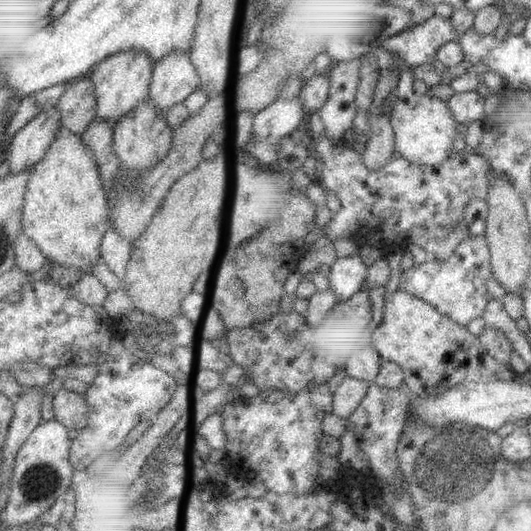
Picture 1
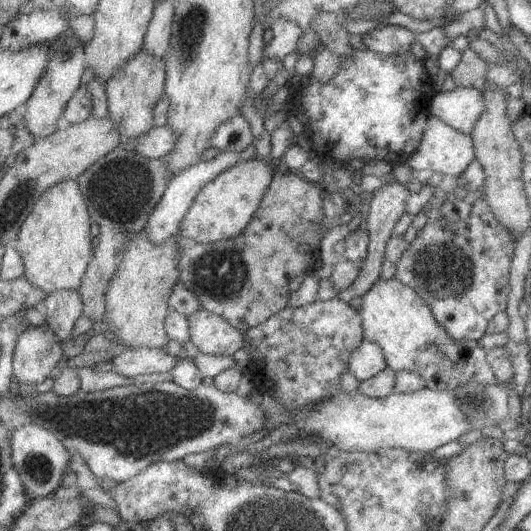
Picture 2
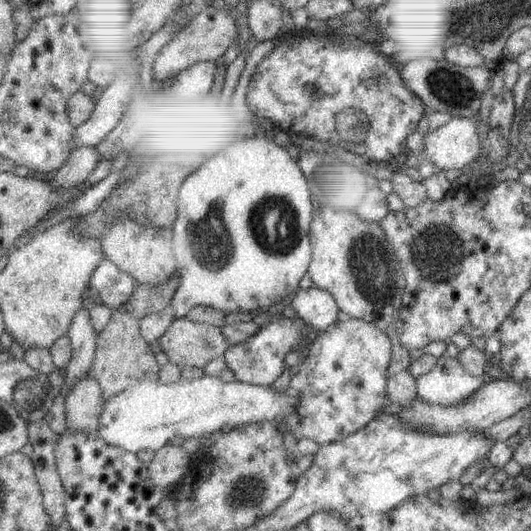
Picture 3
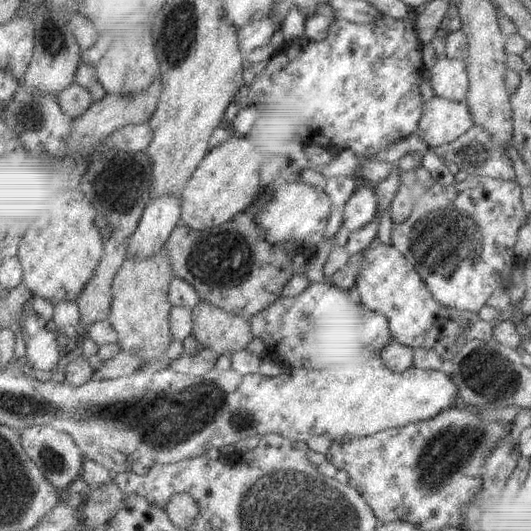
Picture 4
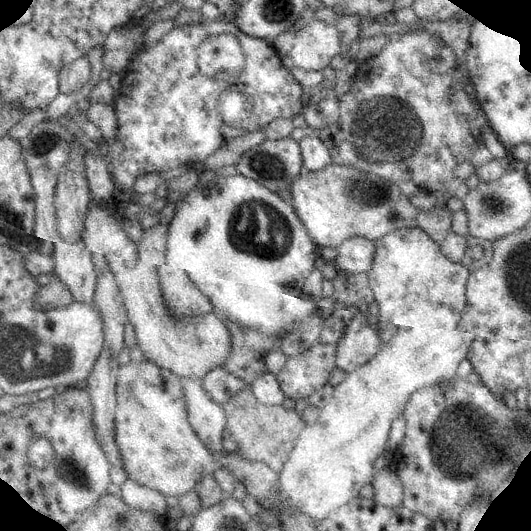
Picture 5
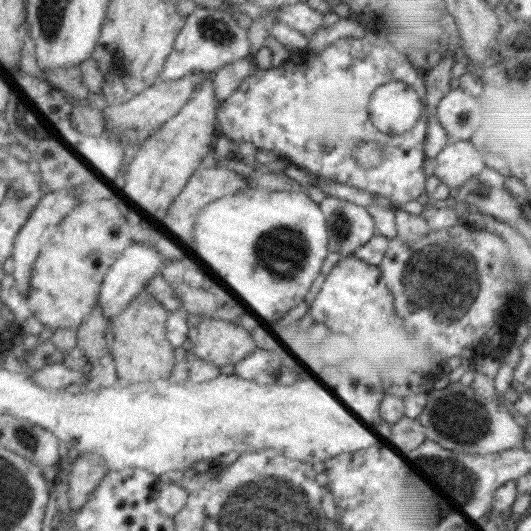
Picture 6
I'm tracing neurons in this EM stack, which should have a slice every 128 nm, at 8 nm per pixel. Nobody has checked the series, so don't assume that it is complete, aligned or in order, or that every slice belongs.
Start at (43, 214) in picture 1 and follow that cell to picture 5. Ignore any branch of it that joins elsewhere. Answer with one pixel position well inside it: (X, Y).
(161, 446)

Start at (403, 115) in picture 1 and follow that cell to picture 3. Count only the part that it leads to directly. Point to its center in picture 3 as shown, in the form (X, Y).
(452, 147)

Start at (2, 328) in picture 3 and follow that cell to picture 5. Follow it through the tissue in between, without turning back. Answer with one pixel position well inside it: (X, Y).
(155, 501)

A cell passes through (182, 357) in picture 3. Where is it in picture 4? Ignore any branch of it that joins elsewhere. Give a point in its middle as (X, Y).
(220, 330)

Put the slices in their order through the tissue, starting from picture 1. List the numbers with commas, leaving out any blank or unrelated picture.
1, 2, 4, 6, 5, 3

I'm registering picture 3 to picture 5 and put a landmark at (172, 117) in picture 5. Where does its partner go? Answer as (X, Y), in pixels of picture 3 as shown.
(297, 83)

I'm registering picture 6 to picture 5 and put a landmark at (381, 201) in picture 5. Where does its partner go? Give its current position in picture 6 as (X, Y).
(385, 330)

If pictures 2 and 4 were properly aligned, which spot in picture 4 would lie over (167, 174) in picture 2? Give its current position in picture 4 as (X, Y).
(164, 164)

